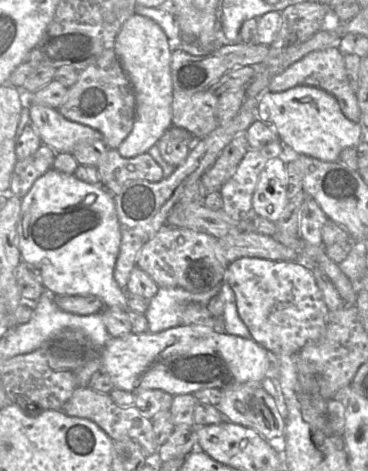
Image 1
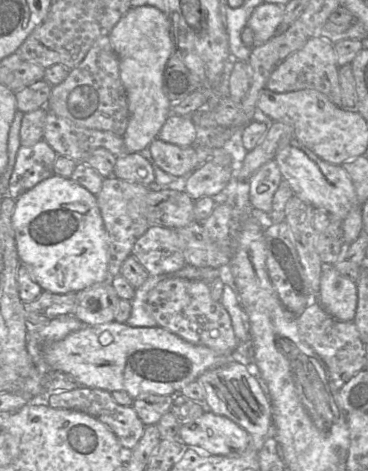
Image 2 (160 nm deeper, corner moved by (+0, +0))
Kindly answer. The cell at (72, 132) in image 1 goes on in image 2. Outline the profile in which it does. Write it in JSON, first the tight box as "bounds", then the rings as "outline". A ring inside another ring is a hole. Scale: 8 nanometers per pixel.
{"bounds":[43,113,127,162],"outline":[[[47,113],[43,139],[58,156],[68,157],[75,162],[84,162],[97,148],[105,148],[116,157],[127,154],[123,137],[109,131],[77,126],[70,120]]]}

